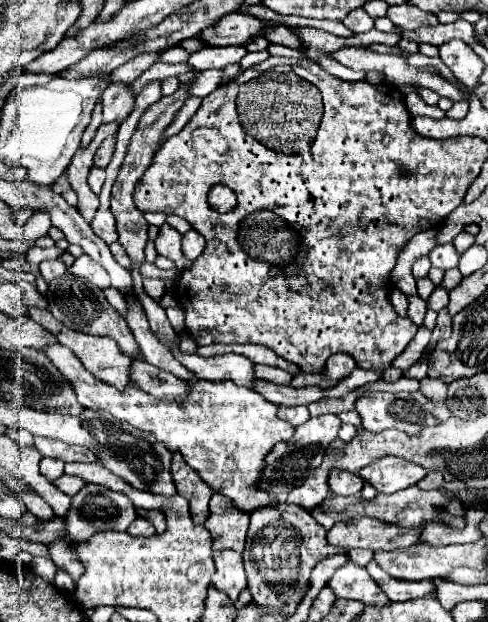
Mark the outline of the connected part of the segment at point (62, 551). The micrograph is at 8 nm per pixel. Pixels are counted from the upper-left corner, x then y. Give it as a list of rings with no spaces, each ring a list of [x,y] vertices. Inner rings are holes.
[[[59,540],[59,542],[53,542],[53,544],[49,546],[49,550],[51,550],[53,562],[55,562],[57,566],[65,568],[65,570],[73,576],[73,580],[77,580],[77,578],[83,574],[83,566],[81,566],[81,564],[75,560],[75,556],[71,554],[69,544],[71,544],[71,542],[67,542],[67,540]]]

